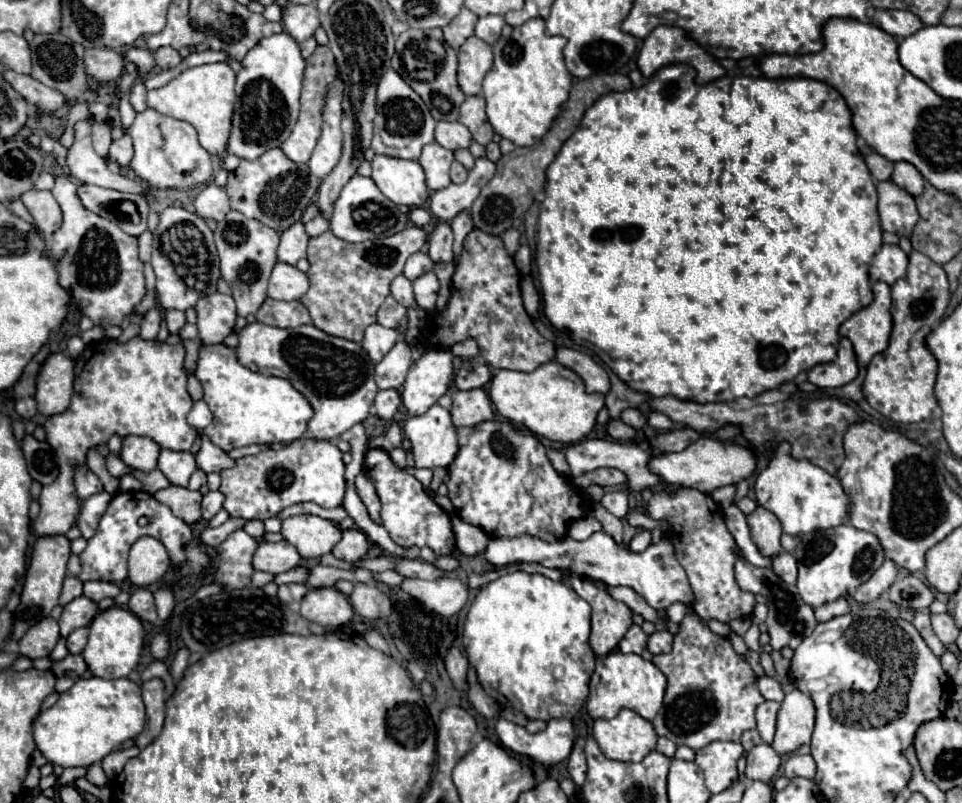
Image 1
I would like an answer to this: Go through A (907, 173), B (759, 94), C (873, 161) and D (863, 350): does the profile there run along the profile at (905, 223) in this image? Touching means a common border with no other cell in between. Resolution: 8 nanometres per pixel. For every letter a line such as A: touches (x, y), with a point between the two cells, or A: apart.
A: touches (902, 188)
B: touches (877, 207)
C: touches (882, 181)
D: apart

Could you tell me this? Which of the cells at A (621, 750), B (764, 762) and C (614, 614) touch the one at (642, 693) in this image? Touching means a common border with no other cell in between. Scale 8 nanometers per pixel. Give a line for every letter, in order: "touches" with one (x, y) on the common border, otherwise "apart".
A: touches (620, 710)
B: apart
C: touches (606, 653)

